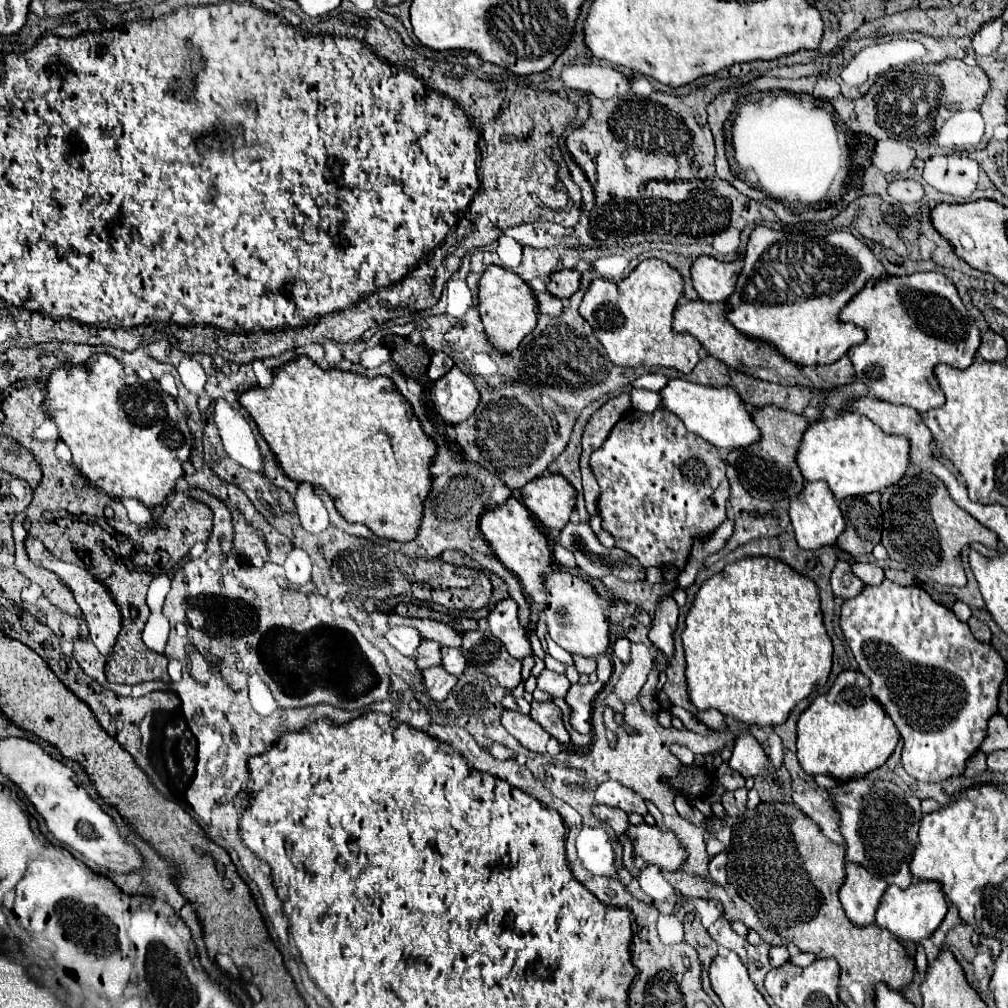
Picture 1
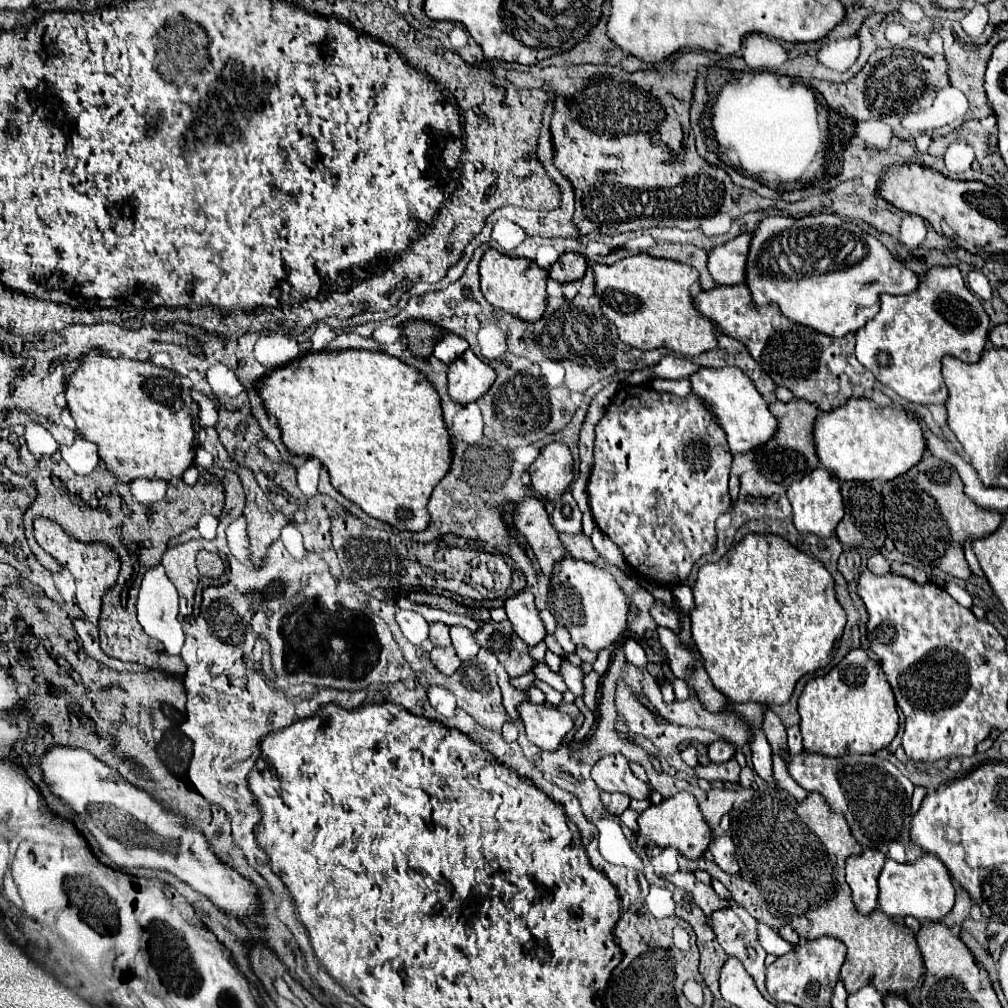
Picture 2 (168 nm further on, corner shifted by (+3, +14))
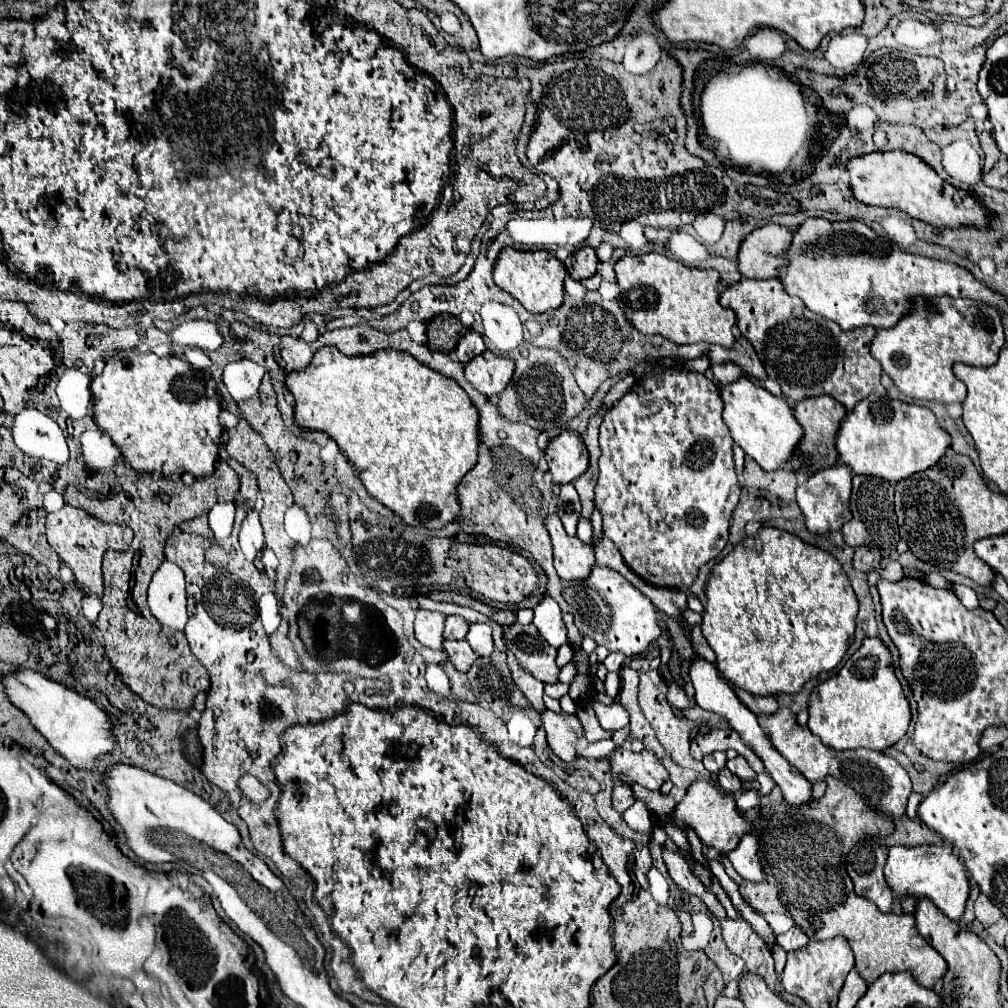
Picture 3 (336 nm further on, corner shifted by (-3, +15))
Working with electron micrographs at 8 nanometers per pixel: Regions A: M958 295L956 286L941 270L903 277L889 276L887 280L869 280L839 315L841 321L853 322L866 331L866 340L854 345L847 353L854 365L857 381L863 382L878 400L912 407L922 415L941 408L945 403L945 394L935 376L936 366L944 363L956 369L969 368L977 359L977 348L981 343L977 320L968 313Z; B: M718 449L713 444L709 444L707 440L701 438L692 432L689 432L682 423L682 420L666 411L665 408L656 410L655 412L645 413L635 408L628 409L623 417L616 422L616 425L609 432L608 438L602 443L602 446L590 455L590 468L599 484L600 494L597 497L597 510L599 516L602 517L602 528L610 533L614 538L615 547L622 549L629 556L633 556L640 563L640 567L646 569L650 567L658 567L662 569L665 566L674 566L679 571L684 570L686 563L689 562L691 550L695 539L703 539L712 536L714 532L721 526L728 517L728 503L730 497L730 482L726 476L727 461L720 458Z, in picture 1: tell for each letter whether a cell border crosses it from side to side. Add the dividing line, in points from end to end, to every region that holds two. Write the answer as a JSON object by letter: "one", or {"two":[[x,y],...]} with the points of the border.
{"A":"one","B":"one"}

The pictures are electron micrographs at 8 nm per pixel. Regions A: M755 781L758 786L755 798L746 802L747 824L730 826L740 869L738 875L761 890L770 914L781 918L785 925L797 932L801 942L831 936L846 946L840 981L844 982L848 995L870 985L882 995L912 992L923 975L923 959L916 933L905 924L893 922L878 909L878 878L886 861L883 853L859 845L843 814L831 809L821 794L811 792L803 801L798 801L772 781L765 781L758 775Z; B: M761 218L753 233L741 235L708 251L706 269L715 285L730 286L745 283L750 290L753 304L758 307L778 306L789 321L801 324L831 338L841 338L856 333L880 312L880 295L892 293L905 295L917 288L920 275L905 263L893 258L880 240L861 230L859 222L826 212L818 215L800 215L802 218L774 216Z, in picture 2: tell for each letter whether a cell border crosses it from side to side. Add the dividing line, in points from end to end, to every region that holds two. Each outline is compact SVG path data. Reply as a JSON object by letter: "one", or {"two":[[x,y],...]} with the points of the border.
{"A":{"two":[[863,850],[845,862],[845,881],[858,911],[865,914],[877,909]]},"B":{"two":[[752,234],[745,260],[744,282]]}}

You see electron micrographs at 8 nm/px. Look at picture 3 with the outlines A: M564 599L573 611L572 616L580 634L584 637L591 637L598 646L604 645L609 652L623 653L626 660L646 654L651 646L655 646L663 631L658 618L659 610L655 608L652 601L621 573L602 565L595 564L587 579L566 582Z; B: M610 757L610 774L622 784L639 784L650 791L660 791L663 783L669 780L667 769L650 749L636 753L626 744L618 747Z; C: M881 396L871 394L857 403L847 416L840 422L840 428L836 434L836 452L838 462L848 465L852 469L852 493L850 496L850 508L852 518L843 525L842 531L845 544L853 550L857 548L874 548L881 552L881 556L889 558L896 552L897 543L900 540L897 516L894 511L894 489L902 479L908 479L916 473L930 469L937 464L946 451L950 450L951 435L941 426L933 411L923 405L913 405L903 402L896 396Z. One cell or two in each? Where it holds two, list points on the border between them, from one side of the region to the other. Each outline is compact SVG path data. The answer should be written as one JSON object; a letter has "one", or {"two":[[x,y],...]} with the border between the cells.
{"A":"one","B":"one","C":{"two":[[853,475],[879,476],[895,484]]}}

